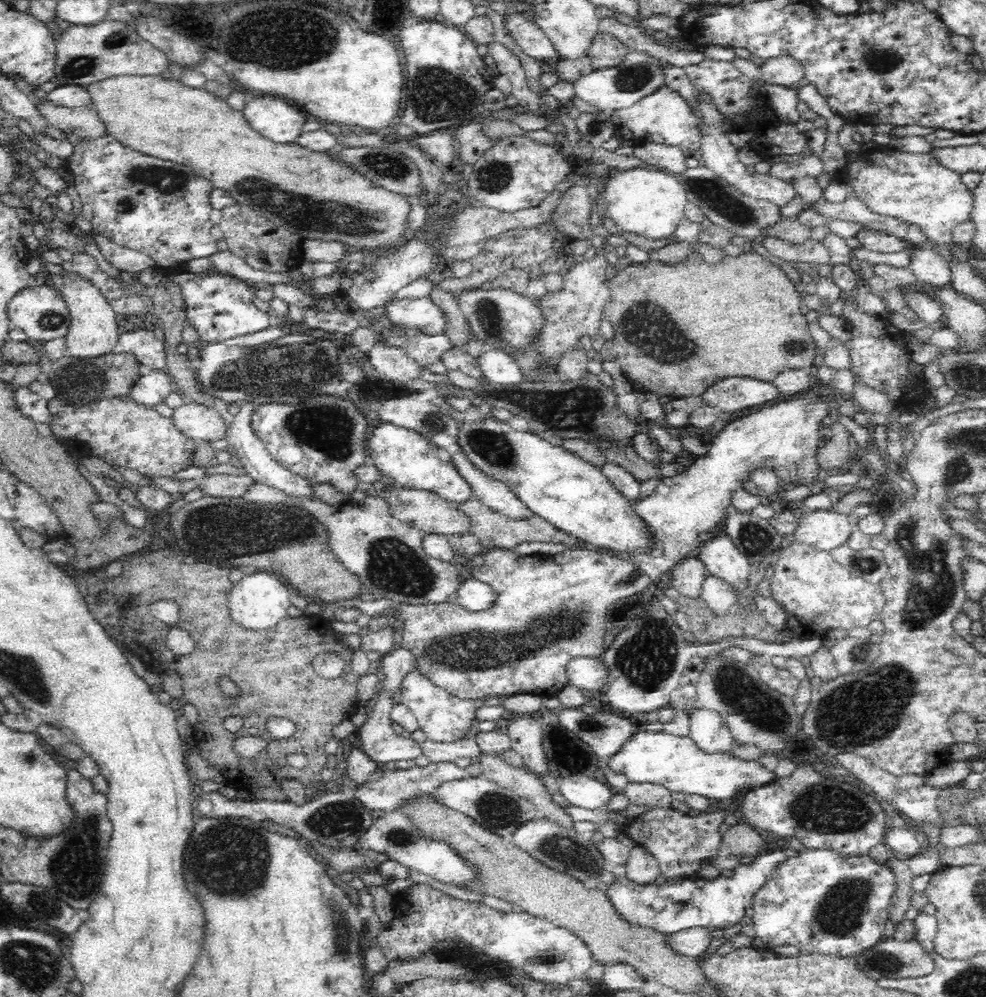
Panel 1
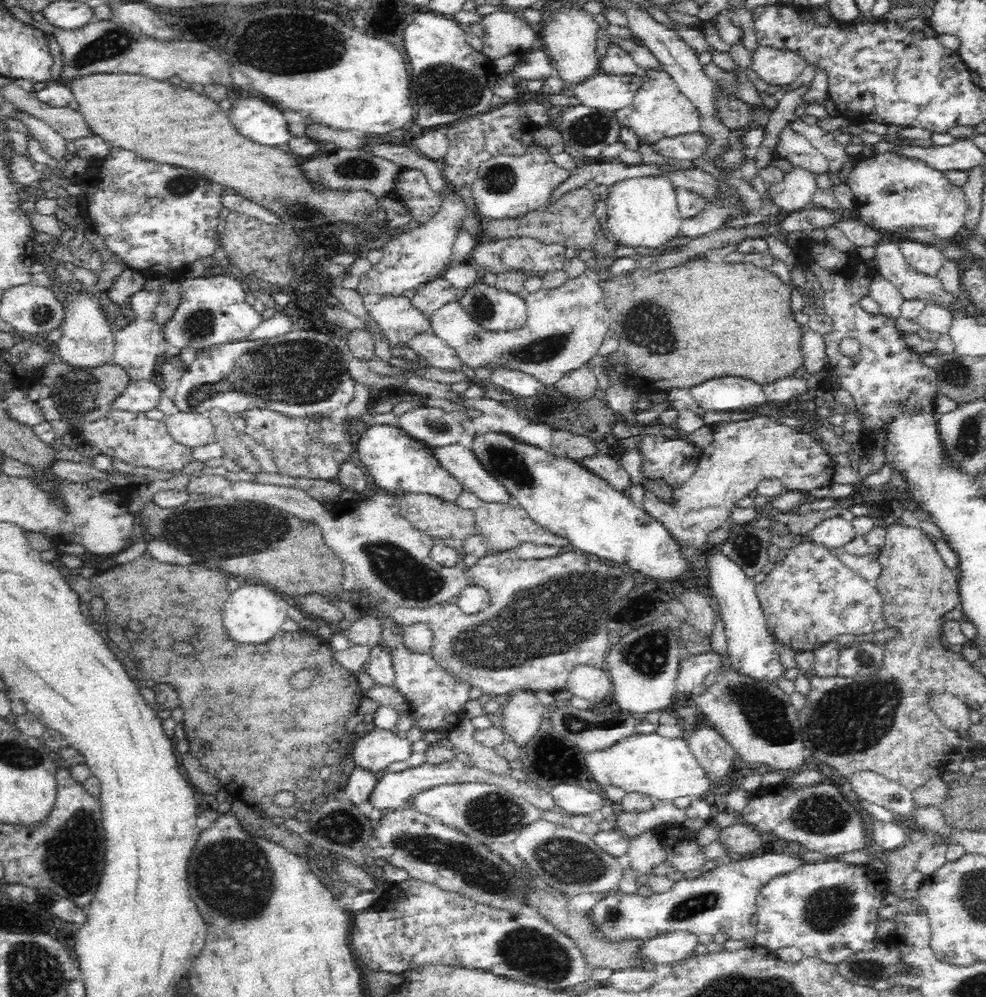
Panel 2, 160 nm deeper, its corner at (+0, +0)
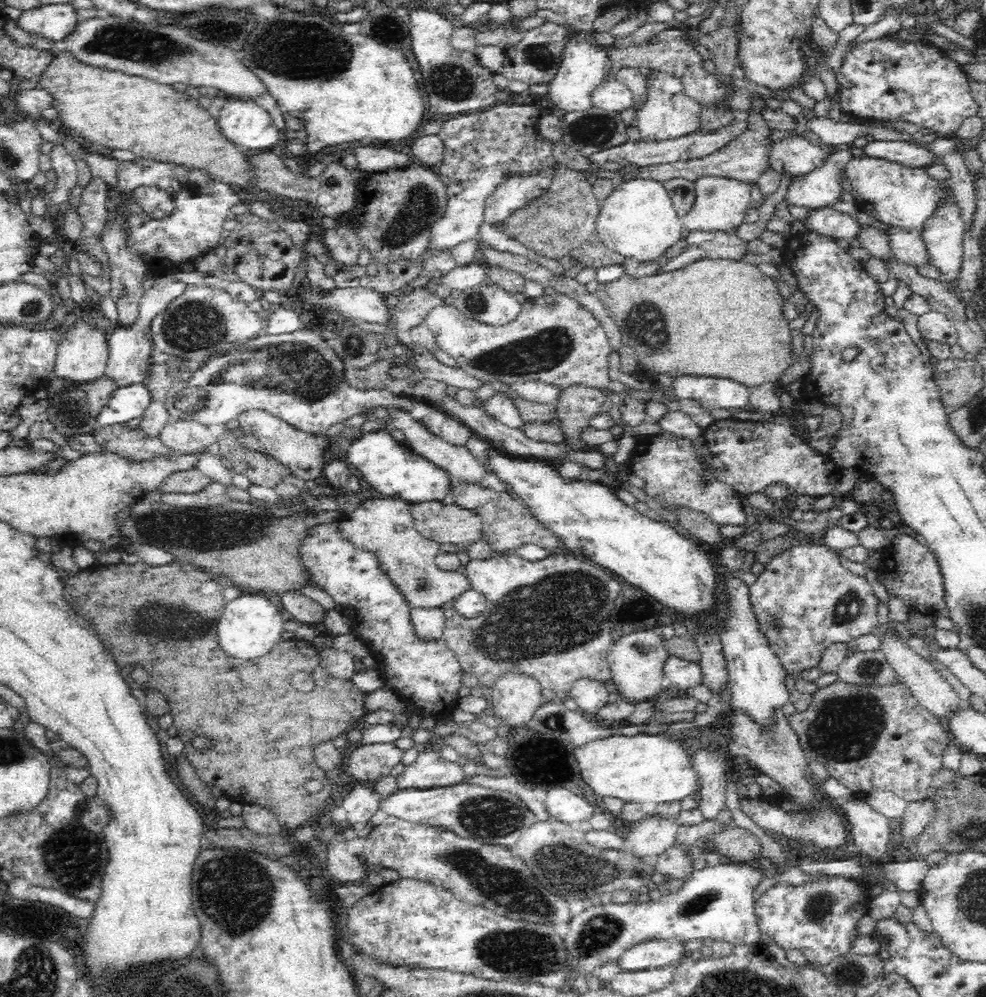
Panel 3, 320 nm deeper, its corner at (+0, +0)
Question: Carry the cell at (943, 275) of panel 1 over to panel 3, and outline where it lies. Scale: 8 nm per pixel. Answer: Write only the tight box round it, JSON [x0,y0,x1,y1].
[884,228,931,269]

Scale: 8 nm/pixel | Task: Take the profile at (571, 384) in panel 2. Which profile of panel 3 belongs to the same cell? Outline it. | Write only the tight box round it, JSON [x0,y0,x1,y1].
[554,384,607,448]

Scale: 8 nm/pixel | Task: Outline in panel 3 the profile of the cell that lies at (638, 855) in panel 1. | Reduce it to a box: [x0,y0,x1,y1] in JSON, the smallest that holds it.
[624,817,678,858]

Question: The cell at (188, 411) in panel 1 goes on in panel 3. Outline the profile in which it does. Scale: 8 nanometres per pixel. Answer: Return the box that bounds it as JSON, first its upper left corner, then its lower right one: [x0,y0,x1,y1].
[158,419,215,456]

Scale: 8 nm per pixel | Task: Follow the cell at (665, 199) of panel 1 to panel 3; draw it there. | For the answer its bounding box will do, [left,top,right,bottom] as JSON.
[597,178,684,262]

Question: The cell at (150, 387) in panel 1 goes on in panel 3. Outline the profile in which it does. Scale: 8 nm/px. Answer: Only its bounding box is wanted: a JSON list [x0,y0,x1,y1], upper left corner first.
[97,383,152,426]

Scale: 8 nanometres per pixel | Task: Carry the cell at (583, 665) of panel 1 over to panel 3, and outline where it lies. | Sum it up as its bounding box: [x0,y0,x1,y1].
[569,678,615,717]

